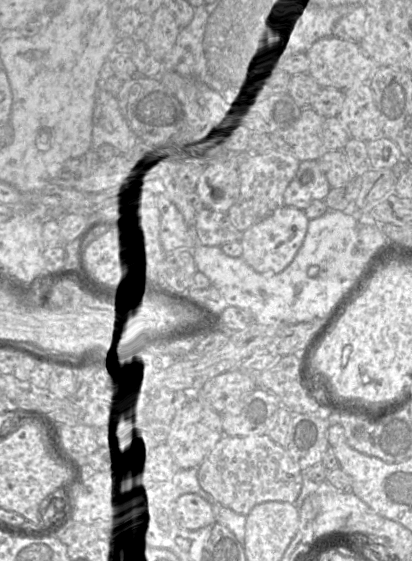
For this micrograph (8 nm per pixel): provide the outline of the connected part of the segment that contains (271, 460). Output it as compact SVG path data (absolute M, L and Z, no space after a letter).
M268 435L223 436L198 467L202 490L222 507L246 516L258 504L277 501L295 503L303 485L303 471L285 448Z

